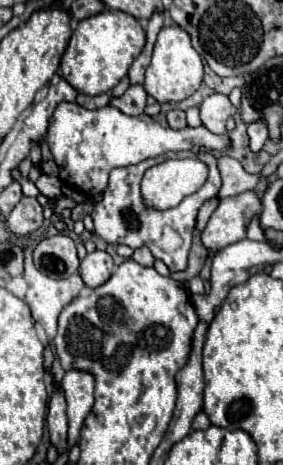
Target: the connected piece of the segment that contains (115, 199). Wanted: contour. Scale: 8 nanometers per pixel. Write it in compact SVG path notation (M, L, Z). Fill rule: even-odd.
M168 152L168 154L162 154L162 156L156 156L156 158L148 158L140 164L134 164L134 166L126 166L126 168L114 168L110 172L110 184L108 188L104 190L104 196L102 200L94 206L94 212L92 212L92 220L94 220L94 232L96 236L104 238L108 244L112 246L118 246L118 244L126 244L130 248L140 248L140 246L148 246L154 254L154 258L160 258L166 262L166 266L170 268L170 272L180 272L186 268L186 260L188 260L188 252L190 252L190 244L192 244L192 230L196 226L196 216L198 216L198 210L200 206L218 196L220 192L220 186L222 186L222 178L220 178L220 172L216 168L216 158L208 152L198 152L196 158L202 160L206 166L208 166L208 180L206 184L186 196L180 206L172 208L172 210L148 210L144 208L142 204L142 196L140 196L140 180L144 176L144 172L152 166L152 164L160 164L164 160L170 160L170 158L178 158L178 154L174 152ZM170 226L174 232L178 232L178 236L182 238L182 246L178 246L176 250L164 250L158 246L158 242L162 240L164 236L164 228Z

